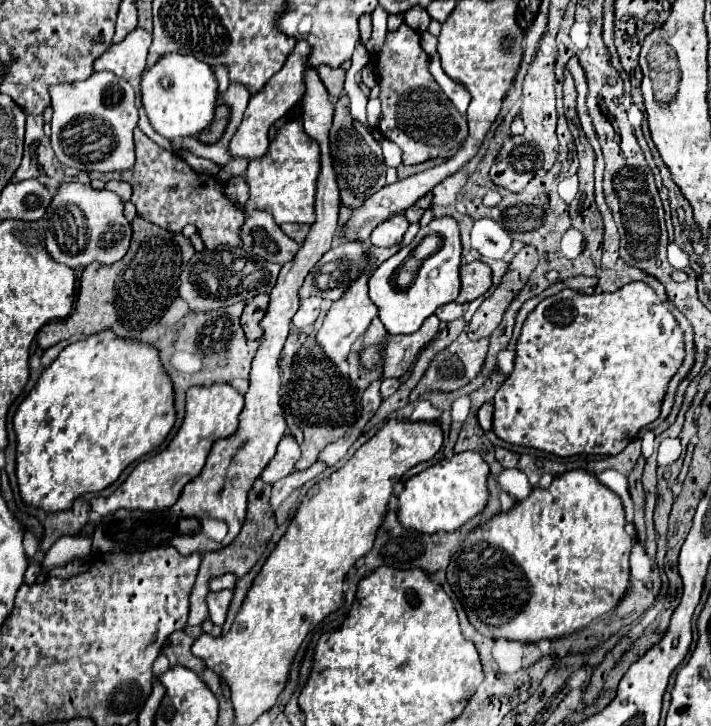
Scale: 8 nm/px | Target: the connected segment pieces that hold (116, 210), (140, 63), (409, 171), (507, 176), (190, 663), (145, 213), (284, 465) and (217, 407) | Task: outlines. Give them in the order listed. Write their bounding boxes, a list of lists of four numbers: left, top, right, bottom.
[[40,183,132,269],[94,29,152,79],[398,157,448,179],[490,135,542,193],[162,631,206,675],[90,127,244,251],[260,435,300,485],[90,385,244,515]]

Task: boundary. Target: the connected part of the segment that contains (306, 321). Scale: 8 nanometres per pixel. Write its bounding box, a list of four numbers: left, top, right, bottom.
[292,297,322,329]

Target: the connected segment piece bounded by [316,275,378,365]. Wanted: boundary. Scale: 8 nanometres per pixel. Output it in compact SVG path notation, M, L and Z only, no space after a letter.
M362 275L362 279L358 279L358 283L350 285L350 291L346 291L346 295L342 295L340 301L334 301L334 305L330 307L328 315L324 317L324 323L316 335L316 343L320 345L322 353L334 363L340 365L342 361L348 359L354 343L358 337L364 335L366 327L370 325L370 321L378 315L376 305L370 301L368 297L368 285L366 285L366 275Z

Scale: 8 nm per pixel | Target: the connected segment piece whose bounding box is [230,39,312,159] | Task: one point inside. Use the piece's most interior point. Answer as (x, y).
(285, 89)

